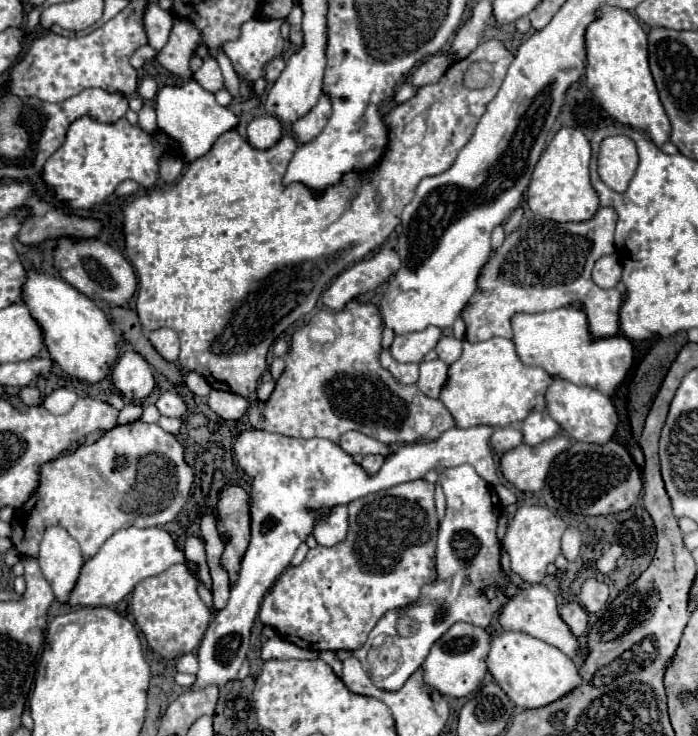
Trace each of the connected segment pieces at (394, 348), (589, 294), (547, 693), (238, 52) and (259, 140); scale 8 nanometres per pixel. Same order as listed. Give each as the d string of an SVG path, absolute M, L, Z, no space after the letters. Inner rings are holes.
M429 325L429 329L423 329L419 333L397 335L391 345L391 355L401 363L421 363L425 353L435 349L441 335L443 329L437 329L435 325Z
M601 207L589 221L581 223L557 223L547 219L533 219L523 221L517 231L505 237L501 249L491 255L489 263L483 267L479 277L479 291L469 299L463 317L467 323L467 341L485 341L493 337L505 337L511 339L511 315L513 313L541 313L541 311L553 311L559 307L565 307L569 303L581 303L585 309L585 315L589 319L589 331L593 337L613 337L619 333L619 309L623 303L623 297L615 289L601 289L591 281L591 269L595 261L603 255L609 255L615 251L613 245L613 231L617 223L617 213L611 207Z
M503 631L495 635L491 639L487 671L507 693L507 697L521 709L537 709L549 705L581 683L577 667L565 653L549 643L543 643L541 639L529 637L529 633Z
M249 19L247 23L241 25L241 37L237 41L227 41L223 45L227 57L231 59L233 63L233 69L237 75L241 75L247 83L247 87L251 89L251 97L255 97L253 93L253 83L263 77L263 67L267 61L275 59L281 55L283 51L283 37L279 33L279 27L281 27L281 19Z
M271 115L256 118L247 126L246 137L253 147L269 149L281 139L281 123Z

